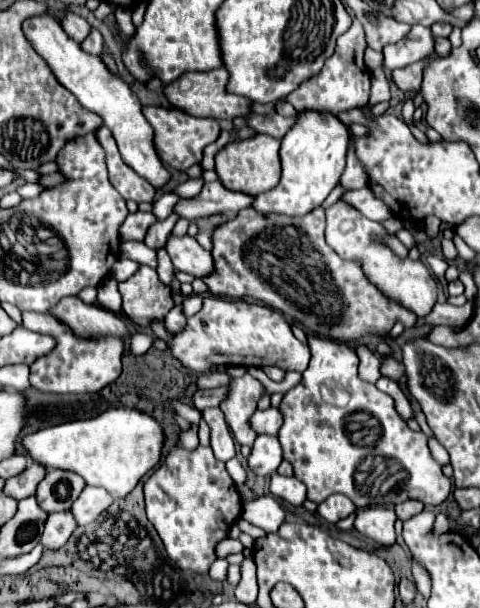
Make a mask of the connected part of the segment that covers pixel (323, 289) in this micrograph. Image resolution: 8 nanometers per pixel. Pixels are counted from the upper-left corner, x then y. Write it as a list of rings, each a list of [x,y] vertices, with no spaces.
[[[246,208],[236,214],[236,218],[220,224],[212,232],[212,260],[216,260],[216,272],[212,276],[204,276],[202,282],[216,296],[232,296],[232,298],[256,298],[272,308],[280,310],[292,320],[302,322],[308,332],[356,342],[368,332],[384,332],[394,326],[396,320],[402,320],[406,328],[412,328],[416,322],[416,314],[408,312],[408,308],[400,308],[396,300],[388,300],[384,292],[380,292],[360,268],[358,260],[342,260],[328,248],[324,240],[326,218],[324,210],[316,208],[304,216],[260,216],[260,212],[252,212]]]

